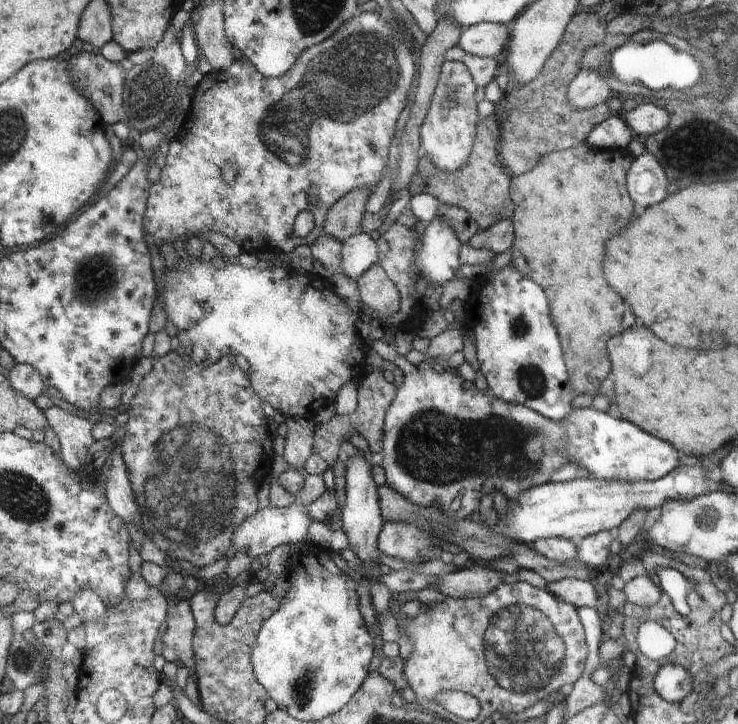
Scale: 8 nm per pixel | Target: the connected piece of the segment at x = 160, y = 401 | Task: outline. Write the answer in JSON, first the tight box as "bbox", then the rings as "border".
{"bbox":[122,351,275,565],"border":[[[170,351],[164,356],[156,357],[153,361],[151,371],[145,376],[138,378],[138,389],[128,404],[128,421],[123,424],[124,436],[122,438],[122,456],[127,468],[128,478],[131,482],[136,502],[138,503],[138,514],[140,514],[140,527],[146,534],[147,540],[152,540],[160,551],[169,559],[176,561],[186,560],[192,564],[214,565],[212,562],[222,562],[226,559],[226,552],[230,546],[234,546],[234,534],[238,532],[241,524],[258,512],[258,498],[256,494],[258,489],[270,477],[270,468],[272,466],[271,441],[275,434],[270,432],[270,426],[267,424],[266,402],[254,390],[251,381],[253,374],[242,370],[238,366],[238,358],[232,355],[222,356],[217,362],[200,365],[200,368],[194,365],[194,370],[190,370],[188,359],[182,359],[176,351]]]}

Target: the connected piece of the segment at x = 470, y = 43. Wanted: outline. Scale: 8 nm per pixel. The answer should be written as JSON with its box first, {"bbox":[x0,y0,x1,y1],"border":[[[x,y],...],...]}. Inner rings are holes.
{"bbox":[458,23,510,58],"border":[[[478,23],[462,29],[458,46],[472,56],[502,58],[510,44],[510,25]]]}

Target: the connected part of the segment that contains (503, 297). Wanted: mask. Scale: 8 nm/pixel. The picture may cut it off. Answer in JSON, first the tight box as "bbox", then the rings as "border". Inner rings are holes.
{"bbox":[463,263,577,422],"border":[[[486,263],[484,266],[486,266],[486,272],[475,279],[469,298],[463,304],[466,310],[463,328],[472,330],[472,334],[476,336],[474,340],[476,358],[480,363],[479,370],[482,370],[482,374],[486,377],[488,389],[496,398],[504,402],[528,406],[530,410],[536,410],[538,414],[545,415],[554,422],[561,422],[574,412],[570,406],[570,400],[576,396],[574,392],[577,388],[574,387],[565,362],[560,336],[556,334],[556,328],[550,318],[552,308],[548,306],[548,298],[544,290],[526,278],[517,267],[510,265],[495,272],[492,263]]]}

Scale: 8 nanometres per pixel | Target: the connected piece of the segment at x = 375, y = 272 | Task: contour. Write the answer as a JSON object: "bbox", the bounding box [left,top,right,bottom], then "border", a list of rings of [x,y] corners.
{"bbox":[356,262,400,320],"border":[[[378,262],[356,279],[361,302],[366,304],[372,312],[376,312],[380,320],[389,317],[400,308],[398,290],[390,282],[386,273],[382,270],[382,263]]]}

